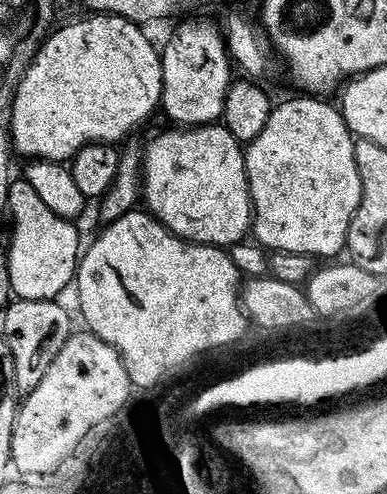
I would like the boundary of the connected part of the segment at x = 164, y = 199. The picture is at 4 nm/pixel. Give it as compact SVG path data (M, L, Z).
M223 124L169 129L156 135L151 142L147 141L144 146L141 201L145 209L178 238L184 238L188 242L200 242L203 246L235 246L252 230L250 185L243 147Z

